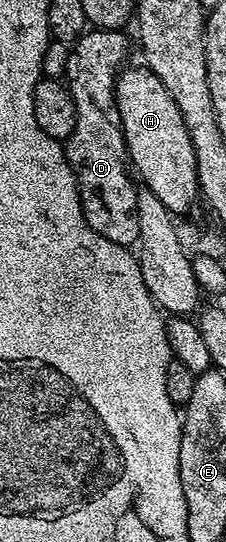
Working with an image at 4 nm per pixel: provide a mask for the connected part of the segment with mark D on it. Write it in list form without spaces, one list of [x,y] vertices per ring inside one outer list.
[[[90,29],[74,40],[72,58],[69,60],[68,86],[76,105],[76,125],[64,141],[66,159],[78,182],[88,225],[96,229],[100,237],[108,237],[108,241],[121,247],[137,244],[140,233],[136,209],[139,188],[134,187],[136,179],[128,162],[120,113],[114,96],[114,80],[118,78],[118,72],[123,70],[127,62],[126,54],[130,51],[126,33],[122,29]]]

